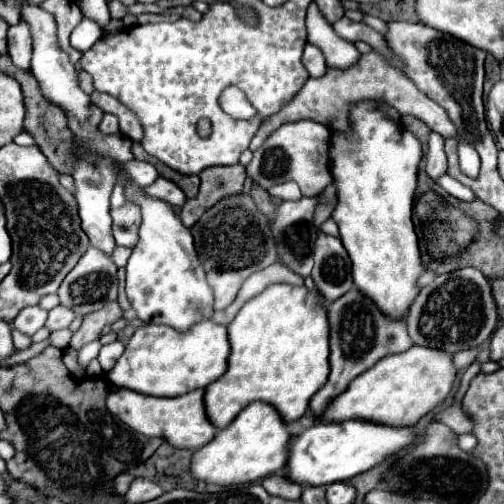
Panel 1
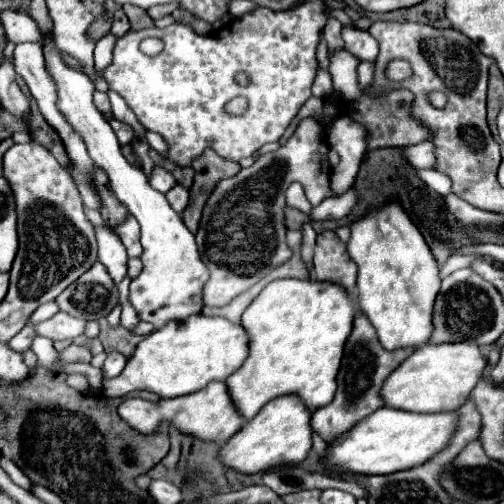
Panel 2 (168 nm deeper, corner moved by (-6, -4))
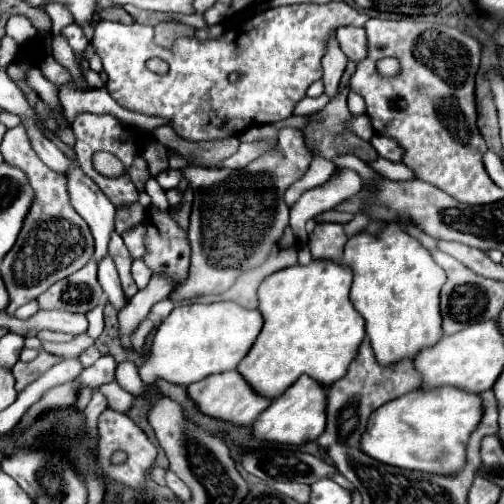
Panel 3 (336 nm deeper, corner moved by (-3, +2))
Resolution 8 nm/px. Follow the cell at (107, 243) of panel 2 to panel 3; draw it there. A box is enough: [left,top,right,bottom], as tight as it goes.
[99,256,127,310]

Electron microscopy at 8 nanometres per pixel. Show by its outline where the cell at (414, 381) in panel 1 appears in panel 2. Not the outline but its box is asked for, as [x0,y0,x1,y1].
[380,344,488,414]

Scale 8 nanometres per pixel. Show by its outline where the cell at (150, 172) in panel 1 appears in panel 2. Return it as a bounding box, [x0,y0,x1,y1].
[148,166,176,192]

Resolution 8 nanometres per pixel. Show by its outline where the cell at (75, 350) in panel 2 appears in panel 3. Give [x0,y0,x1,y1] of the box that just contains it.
[11,350,61,392]

